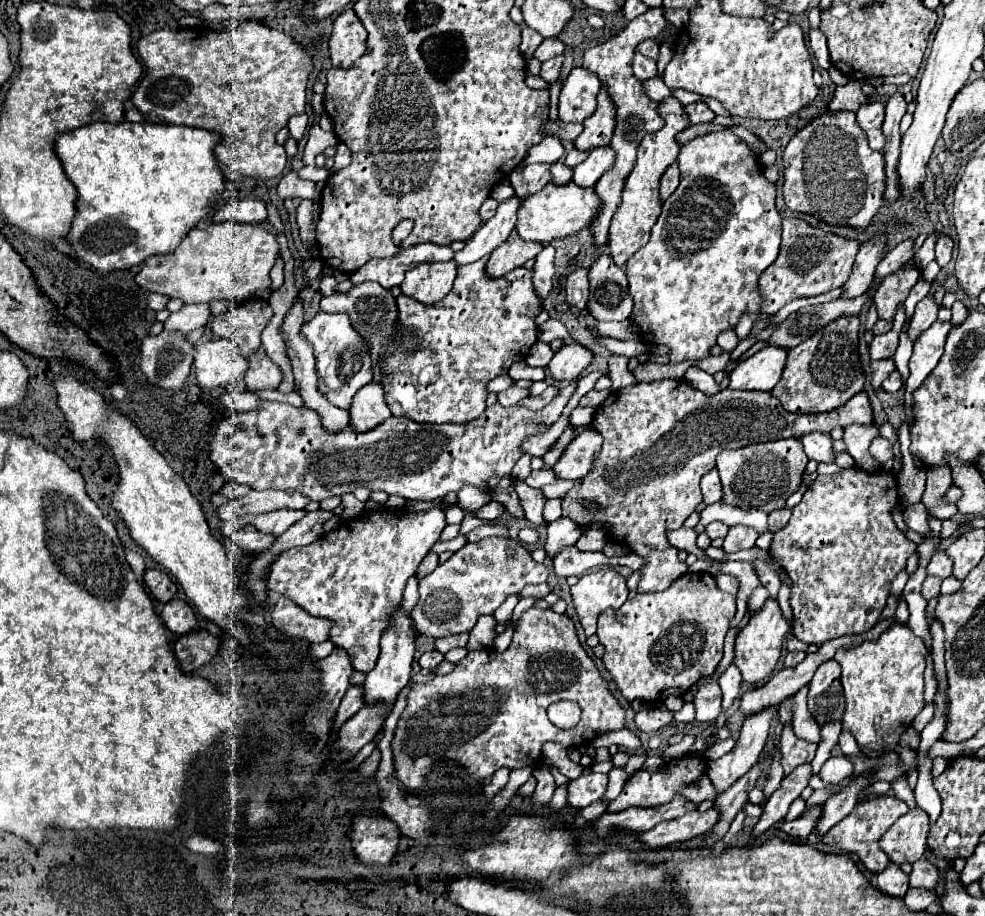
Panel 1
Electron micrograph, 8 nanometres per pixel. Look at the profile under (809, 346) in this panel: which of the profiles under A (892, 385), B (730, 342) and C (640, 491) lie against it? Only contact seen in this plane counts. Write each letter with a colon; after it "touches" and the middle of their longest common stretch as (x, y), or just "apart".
A: apart
B: apart
C: touches (811, 413)

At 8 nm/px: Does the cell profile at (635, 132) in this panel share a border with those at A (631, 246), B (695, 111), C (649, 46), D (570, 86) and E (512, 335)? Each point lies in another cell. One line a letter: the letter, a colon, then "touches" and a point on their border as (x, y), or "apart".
A: touches (632, 166)
B: apart
C: touches (645, 39)
D: touches (594, 73)
E: apart

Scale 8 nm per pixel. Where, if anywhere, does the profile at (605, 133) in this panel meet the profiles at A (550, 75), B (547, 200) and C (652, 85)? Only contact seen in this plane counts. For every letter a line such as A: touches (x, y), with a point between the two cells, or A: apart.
A: apart
B: apart
C: apart

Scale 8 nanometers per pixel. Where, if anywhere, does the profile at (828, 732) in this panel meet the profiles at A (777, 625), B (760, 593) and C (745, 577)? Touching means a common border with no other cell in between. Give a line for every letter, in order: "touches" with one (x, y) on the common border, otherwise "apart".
A: apart
B: apart
C: apart

